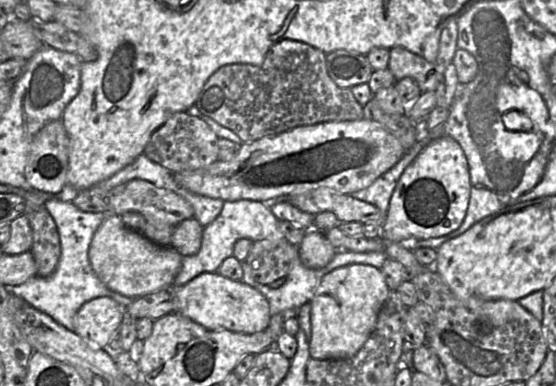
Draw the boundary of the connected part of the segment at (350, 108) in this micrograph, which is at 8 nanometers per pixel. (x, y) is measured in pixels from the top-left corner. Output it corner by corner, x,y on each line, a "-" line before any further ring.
302,41
280,42
271,48
260,65
220,67
206,81
195,104
203,114
232,130
244,143
299,126
363,119
364,107
352,91
339,87
329,76
326,55

